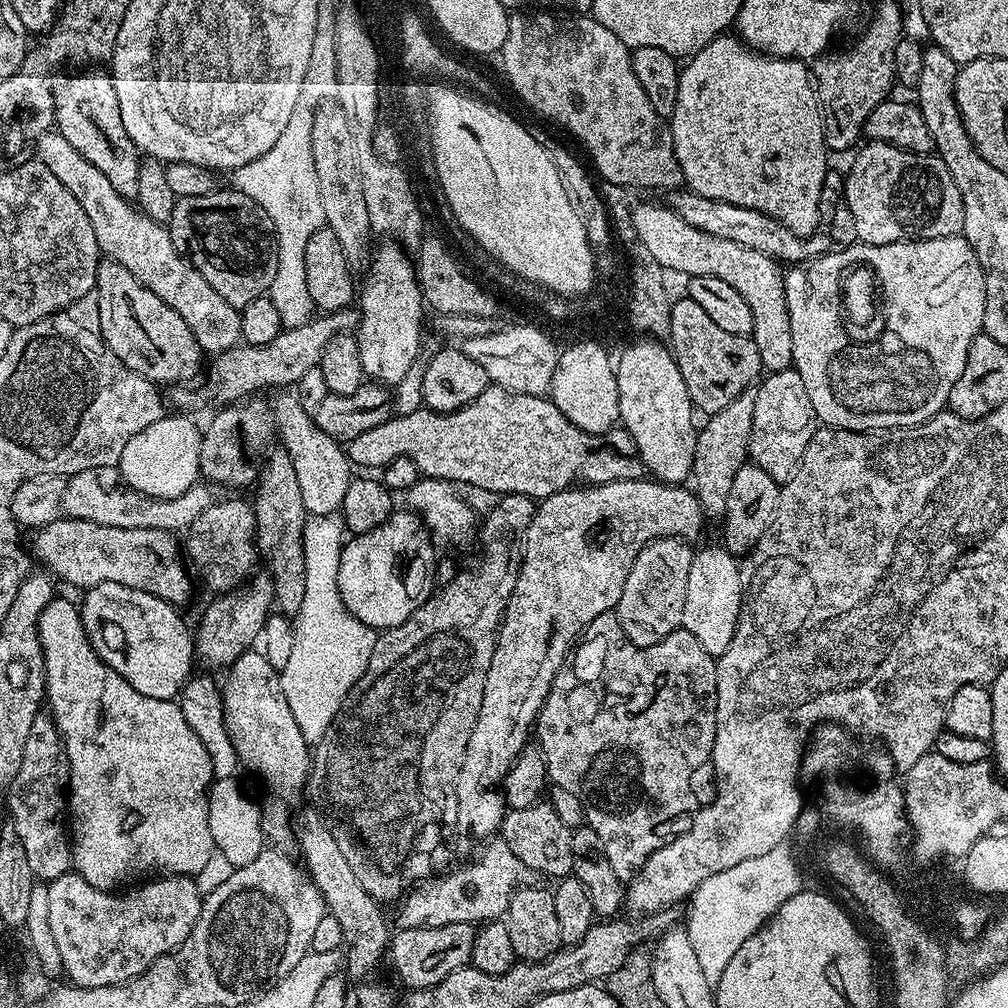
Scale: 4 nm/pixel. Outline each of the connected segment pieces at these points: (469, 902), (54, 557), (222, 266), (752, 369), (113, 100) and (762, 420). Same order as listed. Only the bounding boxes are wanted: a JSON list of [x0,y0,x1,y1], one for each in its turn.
[[397,838,529,928],[30,518,192,606],[166,190,276,309],[666,298,762,414],[52,70,142,198],[748,369,818,482]]

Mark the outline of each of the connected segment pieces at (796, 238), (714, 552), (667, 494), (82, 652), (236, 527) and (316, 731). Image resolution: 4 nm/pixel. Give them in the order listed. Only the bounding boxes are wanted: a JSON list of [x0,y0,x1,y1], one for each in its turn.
[[672,190,830,264],[681,544,743,658],[457,478,706,838],[38,598,216,890],[182,499,258,594],[279,515,378,746]]

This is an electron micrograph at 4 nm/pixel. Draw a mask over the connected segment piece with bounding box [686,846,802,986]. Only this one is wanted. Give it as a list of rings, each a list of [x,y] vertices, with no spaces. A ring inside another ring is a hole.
[[[787,847],[766,850],[766,854],[758,854],[758,858],[746,858],[746,862],[738,862],[736,866],[706,878],[706,882],[692,893],[686,931],[706,982],[715,986],[730,958],[742,950],[742,942],[768,923],[795,892],[801,891],[800,868],[796,862],[797,857]]]

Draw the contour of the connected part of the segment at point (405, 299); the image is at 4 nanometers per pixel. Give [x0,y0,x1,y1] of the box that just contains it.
[354,242,426,386]

